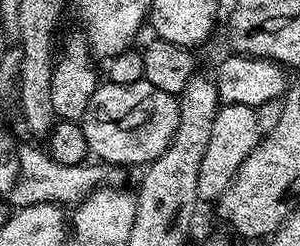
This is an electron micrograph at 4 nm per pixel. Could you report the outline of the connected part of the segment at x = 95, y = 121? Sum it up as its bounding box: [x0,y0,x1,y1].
[82,83,179,167]

